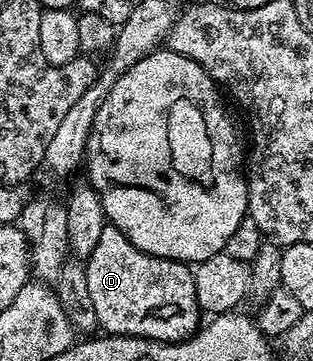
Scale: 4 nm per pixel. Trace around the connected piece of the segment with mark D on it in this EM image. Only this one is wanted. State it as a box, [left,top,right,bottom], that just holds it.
[85,225,201,343]

